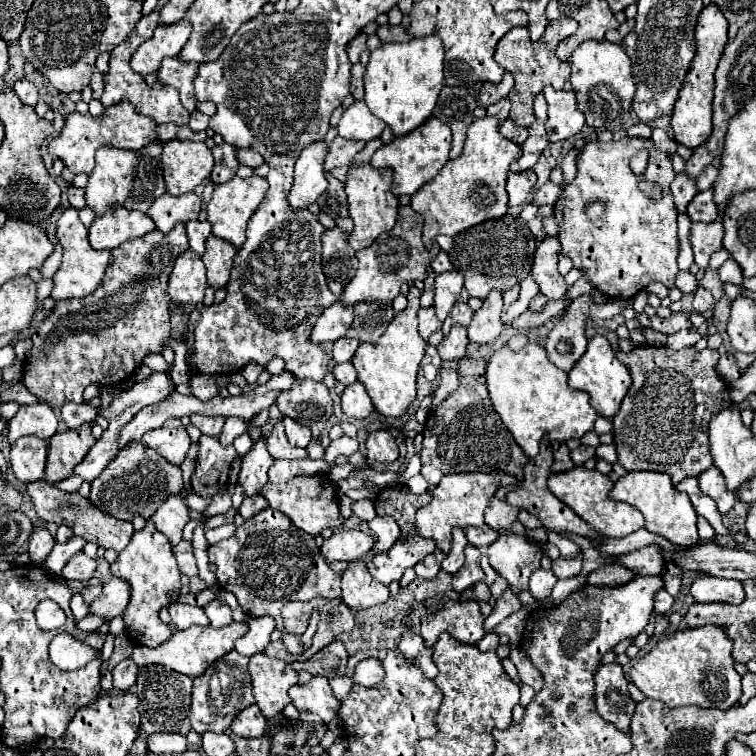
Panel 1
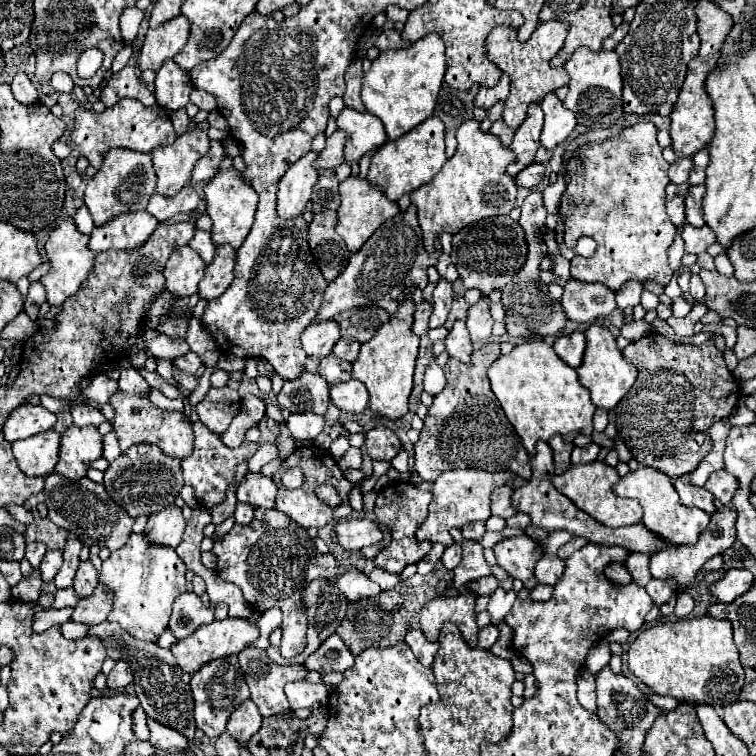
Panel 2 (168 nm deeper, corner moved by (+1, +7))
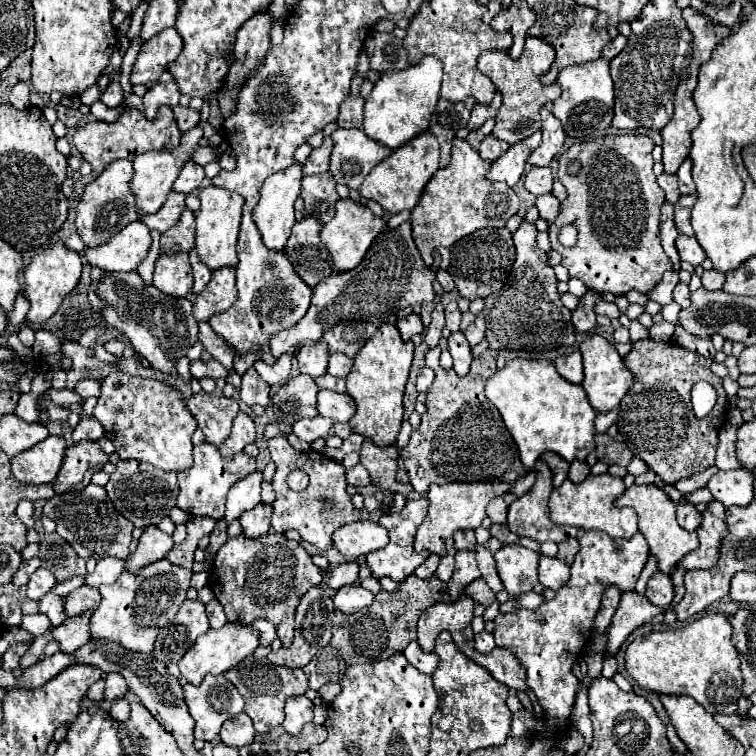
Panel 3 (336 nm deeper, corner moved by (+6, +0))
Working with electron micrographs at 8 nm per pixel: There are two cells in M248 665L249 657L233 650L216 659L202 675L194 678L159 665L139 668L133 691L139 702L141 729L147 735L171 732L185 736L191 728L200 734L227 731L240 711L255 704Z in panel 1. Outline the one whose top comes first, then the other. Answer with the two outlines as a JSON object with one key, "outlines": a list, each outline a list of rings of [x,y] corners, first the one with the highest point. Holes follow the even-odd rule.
{"outlines":[[[[233,650],[216,659],[202,672],[202,675],[193,678],[189,719],[194,731],[200,734],[206,731],[223,733],[231,727],[231,723],[240,711],[255,704],[252,676],[248,665],[249,657]]],[[[146,665],[139,668],[134,693],[138,698],[141,715],[141,729],[153,733],[180,733],[185,735],[191,730],[189,719],[193,678],[159,665]]]]}

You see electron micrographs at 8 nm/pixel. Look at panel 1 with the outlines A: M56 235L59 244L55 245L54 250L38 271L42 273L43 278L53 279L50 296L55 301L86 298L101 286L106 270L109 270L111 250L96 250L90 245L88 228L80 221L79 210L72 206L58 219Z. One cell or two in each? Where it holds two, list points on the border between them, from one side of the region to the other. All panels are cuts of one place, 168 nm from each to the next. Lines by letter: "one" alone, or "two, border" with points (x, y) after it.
A: two, border (59, 244), (62, 249), (62, 256), (59, 266), (51, 277)

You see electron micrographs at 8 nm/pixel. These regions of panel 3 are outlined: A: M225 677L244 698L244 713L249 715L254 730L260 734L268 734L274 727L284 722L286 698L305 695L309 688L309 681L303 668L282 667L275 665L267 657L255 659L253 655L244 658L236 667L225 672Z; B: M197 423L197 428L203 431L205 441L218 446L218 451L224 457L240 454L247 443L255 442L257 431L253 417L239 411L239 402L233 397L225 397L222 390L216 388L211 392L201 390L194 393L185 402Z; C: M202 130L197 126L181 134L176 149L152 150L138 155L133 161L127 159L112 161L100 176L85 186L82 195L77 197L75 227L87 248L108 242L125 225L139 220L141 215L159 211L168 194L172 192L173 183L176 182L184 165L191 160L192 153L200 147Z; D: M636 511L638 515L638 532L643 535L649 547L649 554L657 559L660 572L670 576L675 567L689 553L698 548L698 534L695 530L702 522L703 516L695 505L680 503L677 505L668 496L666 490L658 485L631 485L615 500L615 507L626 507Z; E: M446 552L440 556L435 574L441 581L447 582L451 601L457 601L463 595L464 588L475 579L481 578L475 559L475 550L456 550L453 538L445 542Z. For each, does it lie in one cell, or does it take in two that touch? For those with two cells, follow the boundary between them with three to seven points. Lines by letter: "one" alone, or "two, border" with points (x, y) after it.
A: one
B: two, border (239, 411), (232, 421), (229, 433), (219, 446)
C: two, border (132, 161), (133, 170), (130, 187), (135, 198), (135, 205), (139, 216)
D: two, border (677, 505), (677, 522), (685, 530), (694, 532)
E: two, border (457, 550), (454, 555), (452, 574), (447, 582)

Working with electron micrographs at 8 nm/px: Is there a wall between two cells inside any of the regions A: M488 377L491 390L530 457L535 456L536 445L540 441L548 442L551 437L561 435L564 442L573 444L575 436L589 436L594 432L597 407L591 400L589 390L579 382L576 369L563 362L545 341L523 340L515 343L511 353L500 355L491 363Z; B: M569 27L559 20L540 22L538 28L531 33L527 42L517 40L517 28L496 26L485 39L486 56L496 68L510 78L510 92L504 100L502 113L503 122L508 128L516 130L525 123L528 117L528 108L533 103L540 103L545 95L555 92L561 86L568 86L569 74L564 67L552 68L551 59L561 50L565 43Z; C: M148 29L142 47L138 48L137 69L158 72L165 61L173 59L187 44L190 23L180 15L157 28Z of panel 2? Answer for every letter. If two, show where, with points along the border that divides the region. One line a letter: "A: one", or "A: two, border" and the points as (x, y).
A: one
B: one
C: one

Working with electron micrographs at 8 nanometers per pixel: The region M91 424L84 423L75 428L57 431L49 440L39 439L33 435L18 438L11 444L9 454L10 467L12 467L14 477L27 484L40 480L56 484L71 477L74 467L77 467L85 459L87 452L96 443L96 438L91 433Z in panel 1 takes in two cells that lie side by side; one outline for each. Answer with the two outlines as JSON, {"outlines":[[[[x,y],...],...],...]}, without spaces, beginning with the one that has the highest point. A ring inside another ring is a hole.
{"outlines":[[[[84,423],[75,428],[57,431],[47,440],[43,481],[56,484],[71,477],[74,467],[85,459],[87,452],[96,443],[96,438],[91,433],[91,424]]],[[[33,435],[18,438],[11,444],[10,467],[18,481],[28,484],[43,480],[47,446],[47,440]]]]}

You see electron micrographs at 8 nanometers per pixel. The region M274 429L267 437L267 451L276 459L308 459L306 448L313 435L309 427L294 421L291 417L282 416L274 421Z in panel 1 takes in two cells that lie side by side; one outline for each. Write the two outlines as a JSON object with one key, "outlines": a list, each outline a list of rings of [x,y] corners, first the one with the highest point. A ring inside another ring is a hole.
{"outlines":[[[[283,416],[278,417],[274,421],[274,429],[267,437],[267,451],[270,455],[276,459],[295,459],[303,460],[308,459],[308,453],[306,449],[300,449],[300,447],[290,446],[288,438],[285,435],[285,427],[283,425]]],[[[283,416],[283,425],[285,427],[285,435],[288,438],[290,446],[306,448],[308,443],[312,441],[313,435],[309,427],[294,421],[291,417]]]]}

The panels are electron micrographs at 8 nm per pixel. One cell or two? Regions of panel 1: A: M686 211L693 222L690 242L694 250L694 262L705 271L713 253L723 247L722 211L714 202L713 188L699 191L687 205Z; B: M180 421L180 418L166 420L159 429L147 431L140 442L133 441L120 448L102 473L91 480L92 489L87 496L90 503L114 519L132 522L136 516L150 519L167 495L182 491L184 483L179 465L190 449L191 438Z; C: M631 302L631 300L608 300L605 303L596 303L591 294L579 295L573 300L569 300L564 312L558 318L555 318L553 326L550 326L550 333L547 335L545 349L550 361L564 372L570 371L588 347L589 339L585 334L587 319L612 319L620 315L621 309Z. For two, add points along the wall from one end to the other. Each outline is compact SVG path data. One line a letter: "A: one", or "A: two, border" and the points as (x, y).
A: two, border (720, 220), (706, 222), (693, 222)
B: two, border (140, 442), (151, 446), (167, 460), (178, 466)
C: one

